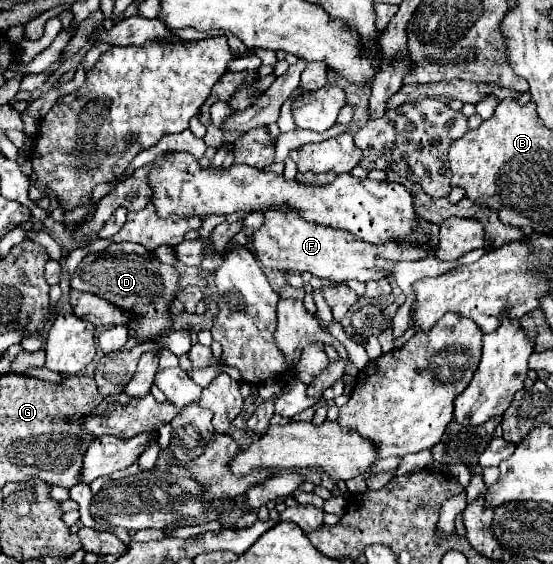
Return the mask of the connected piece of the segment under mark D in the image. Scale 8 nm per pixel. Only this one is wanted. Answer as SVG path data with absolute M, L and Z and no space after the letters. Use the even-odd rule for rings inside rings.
M121 242L111 244L107 250L89 254L77 266L71 276L71 288L81 292L91 292L113 306L135 316L135 328L131 330L137 342L155 340L167 328L171 328L171 304L177 298L179 290L179 272L171 266L163 266L155 252L143 248L141 244ZM157 270L157 272L155 272Z

